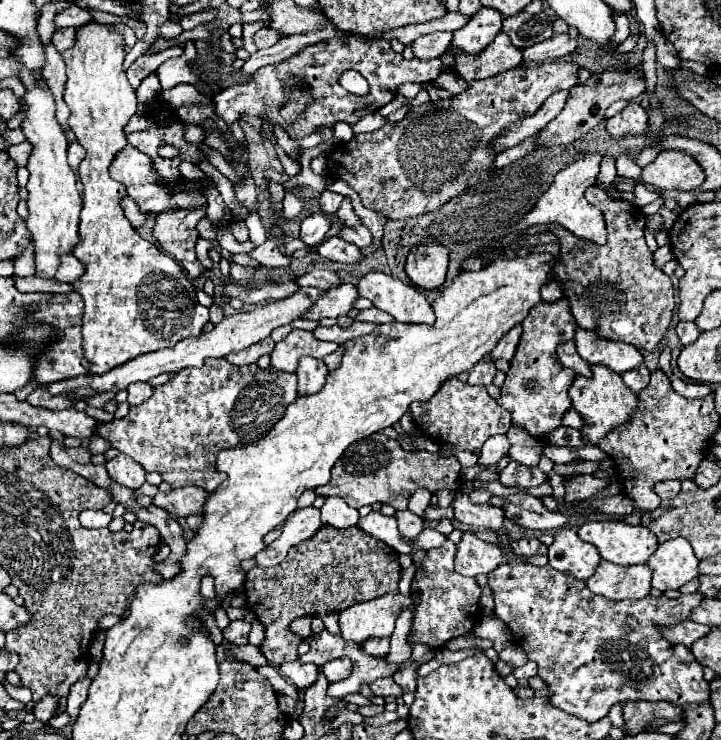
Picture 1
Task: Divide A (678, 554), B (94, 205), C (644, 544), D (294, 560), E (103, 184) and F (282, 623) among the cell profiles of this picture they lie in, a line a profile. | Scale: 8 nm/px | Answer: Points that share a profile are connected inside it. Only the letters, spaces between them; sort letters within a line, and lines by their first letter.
A
B E
C
D F

